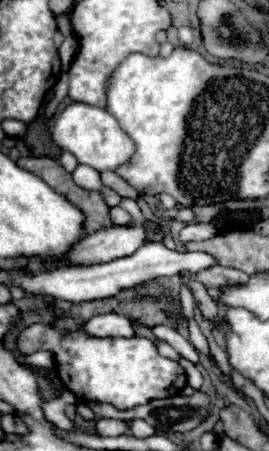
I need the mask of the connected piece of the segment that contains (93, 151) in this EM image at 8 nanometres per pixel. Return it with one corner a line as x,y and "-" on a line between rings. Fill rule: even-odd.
80,102
70,104
62,114
52,120
50,134
52,140
62,150
72,152
80,164
92,166
98,172
106,172
106,170
116,172
122,164
128,164
136,152
134,140
118,126
112,114
108,114
104,108
96,108

